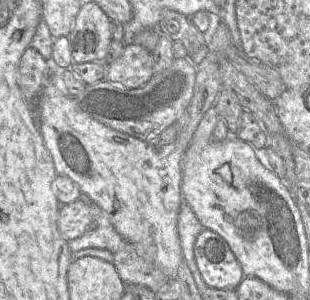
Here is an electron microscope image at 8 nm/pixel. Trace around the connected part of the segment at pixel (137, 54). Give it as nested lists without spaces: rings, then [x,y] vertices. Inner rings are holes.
[[[139,44],[125,46],[118,59],[110,65],[106,64],[105,79],[127,89],[145,85],[153,75],[152,53]]]

